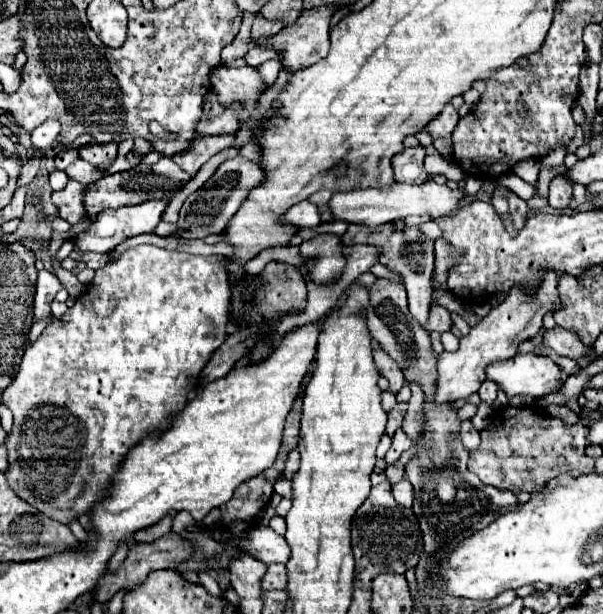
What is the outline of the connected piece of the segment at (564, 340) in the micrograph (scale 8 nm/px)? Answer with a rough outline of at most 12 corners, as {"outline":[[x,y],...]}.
{"outline":[[555,326],[543,334],[559,356],[579,358],[587,346],[573,332]]}

